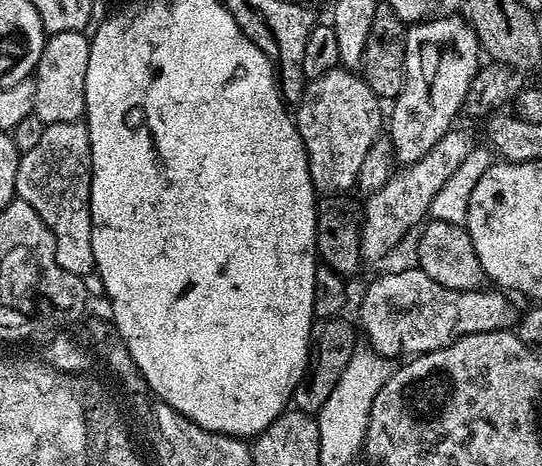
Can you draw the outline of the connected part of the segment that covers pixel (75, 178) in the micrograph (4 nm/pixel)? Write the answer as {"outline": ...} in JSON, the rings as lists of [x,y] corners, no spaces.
{"outline":[[[84,121],[51,124],[46,126],[39,144],[35,144],[35,148],[31,148],[31,152],[21,154],[17,160],[16,197],[31,204],[31,208],[35,208],[35,212],[39,212],[43,224],[47,224],[47,228],[53,233],[53,239],[57,245],[55,260],[59,260],[59,264],[63,268],[67,268],[67,272],[82,276],[92,275],[95,270],[91,252],[91,212],[89,211],[89,189],[93,175],[92,147],[91,130]]]}

